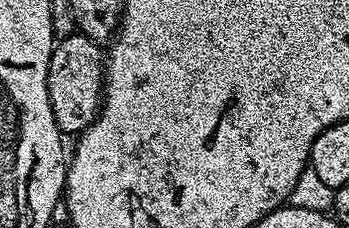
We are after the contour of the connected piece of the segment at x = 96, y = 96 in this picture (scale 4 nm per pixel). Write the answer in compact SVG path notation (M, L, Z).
M78 32L56 41L49 60L47 87L49 104L53 108L53 120L57 120L57 128L63 135L78 136L95 121L103 101L104 69L105 50L100 43L89 40Z

